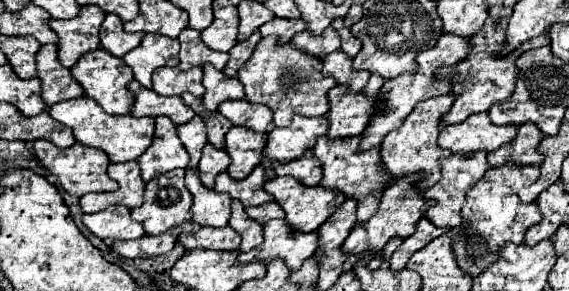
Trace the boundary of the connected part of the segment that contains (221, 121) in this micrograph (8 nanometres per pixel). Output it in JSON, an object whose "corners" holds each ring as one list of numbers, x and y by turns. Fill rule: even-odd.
{"corners":[[191,92,181,94,181,98,183,98,183,102,185,102,187,106,191,106,191,108,205,120,207,132,209,132,209,142,211,142,213,146,217,146,217,148,225,148,225,134,229,132,229,128,231,128,233,124,231,124,225,116,221,116,219,112,209,112,209,110,203,106,201,98,195,98]]}

